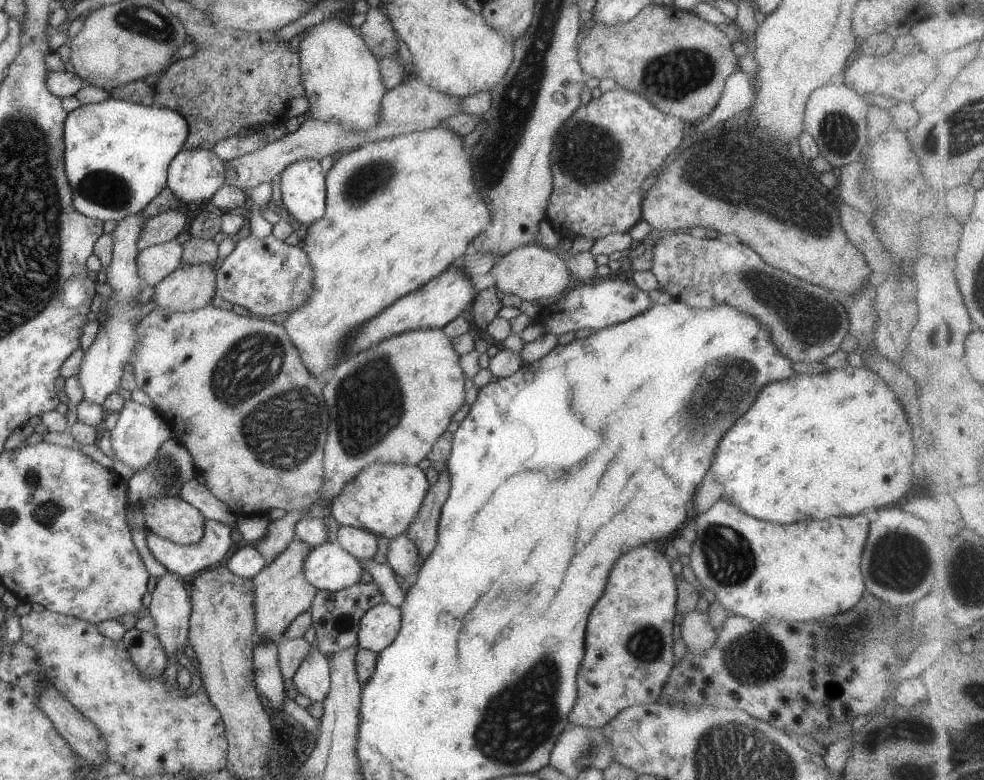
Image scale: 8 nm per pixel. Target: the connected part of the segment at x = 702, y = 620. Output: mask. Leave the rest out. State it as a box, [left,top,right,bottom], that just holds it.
[682,610,717,654]

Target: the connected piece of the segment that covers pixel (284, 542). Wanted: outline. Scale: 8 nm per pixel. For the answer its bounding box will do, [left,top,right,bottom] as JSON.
[255,509,308,564]

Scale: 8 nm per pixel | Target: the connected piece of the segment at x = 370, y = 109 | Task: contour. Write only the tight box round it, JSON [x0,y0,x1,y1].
[297,16,388,132]

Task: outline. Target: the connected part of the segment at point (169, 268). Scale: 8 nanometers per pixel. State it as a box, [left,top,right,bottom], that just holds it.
[138,238,183,286]

